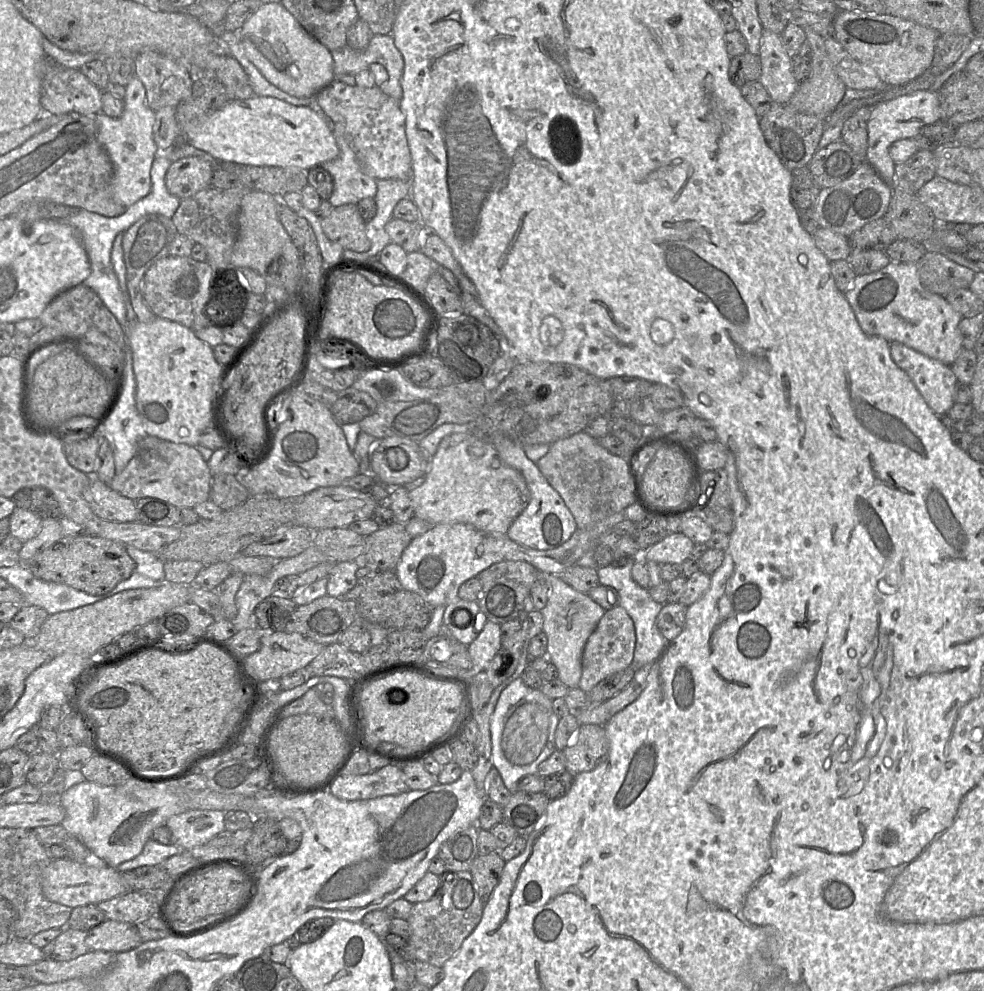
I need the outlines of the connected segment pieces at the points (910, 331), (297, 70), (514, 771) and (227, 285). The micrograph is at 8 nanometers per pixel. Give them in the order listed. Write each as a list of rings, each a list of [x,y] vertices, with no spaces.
[[[890,262],[879,271],[856,275],[844,296],[854,311],[862,331],[891,342],[899,342],[931,359],[951,366],[963,349],[959,331],[961,314],[955,311],[944,297],[927,291],[921,284],[916,263]]]
[[[281,2],[263,3],[240,32],[247,58],[284,92],[299,98],[313,97],[334,81],[331,51],[304,29]]]
[[[521,678],[513,680],[501,692],[490,719],[491,762],[511,794],[519,791],[518,782],[521,778],[536,774],[539,764],[556,750],[555,731],[559,719],[552,709],[552,700],[546,697],[541,690],[529,688]]]
[[[234,268],[213,270],[210,299],[204,315],[219,328],[233,321],[241,321],[246,309],[248,292],[241,284]]]

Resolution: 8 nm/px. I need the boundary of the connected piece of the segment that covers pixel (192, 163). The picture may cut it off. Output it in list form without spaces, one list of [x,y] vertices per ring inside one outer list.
[[[197,156],[181,158],[170,165],[165,184],[170,194],[185,199],[211,185],[215,166]]]

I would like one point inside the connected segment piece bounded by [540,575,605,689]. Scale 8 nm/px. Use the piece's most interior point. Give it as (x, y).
(569, 617)

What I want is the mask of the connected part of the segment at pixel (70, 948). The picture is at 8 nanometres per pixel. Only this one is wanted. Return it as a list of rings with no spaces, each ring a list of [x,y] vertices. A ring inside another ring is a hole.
[[[65,927],[60,935],[42,950],[46,959],[70,961],[89,951],[85,939],[88,932]]]

